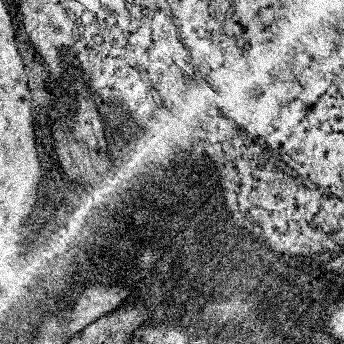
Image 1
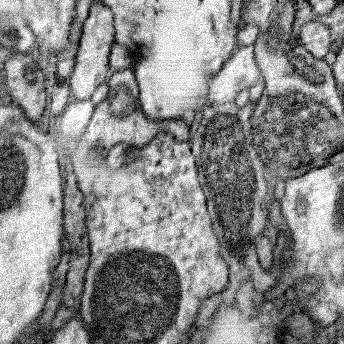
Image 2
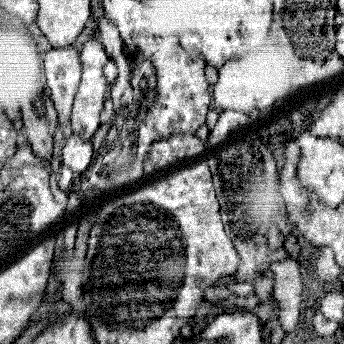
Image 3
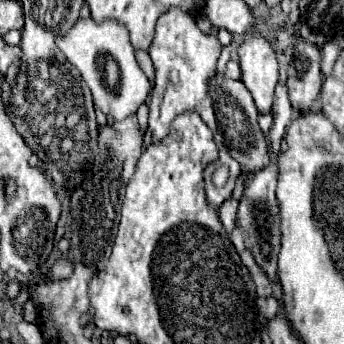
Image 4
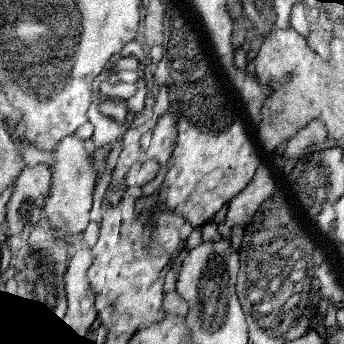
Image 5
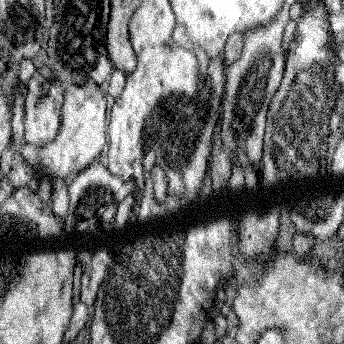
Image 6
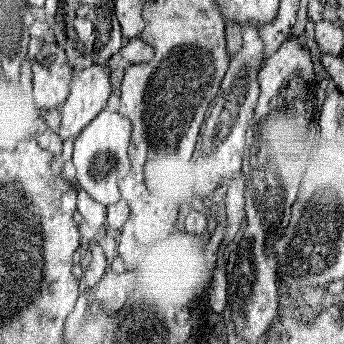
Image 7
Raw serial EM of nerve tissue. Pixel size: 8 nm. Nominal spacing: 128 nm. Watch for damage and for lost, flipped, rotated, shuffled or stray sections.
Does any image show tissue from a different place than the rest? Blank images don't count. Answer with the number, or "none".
1

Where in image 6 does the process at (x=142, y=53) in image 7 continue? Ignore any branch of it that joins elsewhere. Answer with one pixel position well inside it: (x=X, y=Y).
(x=117, y=83)

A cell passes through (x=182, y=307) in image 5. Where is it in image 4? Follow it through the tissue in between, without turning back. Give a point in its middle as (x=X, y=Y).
(x=145, y=64)

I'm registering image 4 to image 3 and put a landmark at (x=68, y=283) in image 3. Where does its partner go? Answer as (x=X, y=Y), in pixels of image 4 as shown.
(x=276, y=312)

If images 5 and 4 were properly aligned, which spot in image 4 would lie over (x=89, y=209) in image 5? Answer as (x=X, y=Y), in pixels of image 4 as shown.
(x=239, y=82)

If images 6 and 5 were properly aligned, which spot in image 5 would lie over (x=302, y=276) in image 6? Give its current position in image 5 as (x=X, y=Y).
(x=329, y=106)

